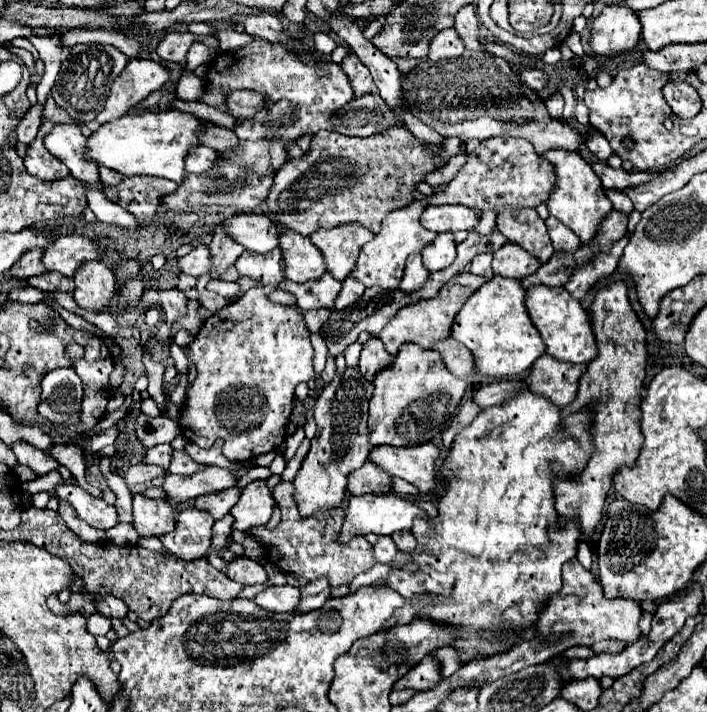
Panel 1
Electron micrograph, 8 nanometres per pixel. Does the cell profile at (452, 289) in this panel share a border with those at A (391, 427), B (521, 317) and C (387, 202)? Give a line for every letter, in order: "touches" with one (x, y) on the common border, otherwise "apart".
A: touches (412, 343)
B: touches (463, 304)
C: apart

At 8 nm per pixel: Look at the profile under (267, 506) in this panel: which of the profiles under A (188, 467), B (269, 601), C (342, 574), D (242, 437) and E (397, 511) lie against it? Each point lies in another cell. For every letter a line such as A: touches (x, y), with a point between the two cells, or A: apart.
A: apart
B: apart
C: touches (255, 526)
D: apart
E: apart

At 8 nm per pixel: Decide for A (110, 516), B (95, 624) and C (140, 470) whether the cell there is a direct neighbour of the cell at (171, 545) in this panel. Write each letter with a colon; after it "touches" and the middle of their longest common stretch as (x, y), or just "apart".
A: apart
B: apart
C: apart

